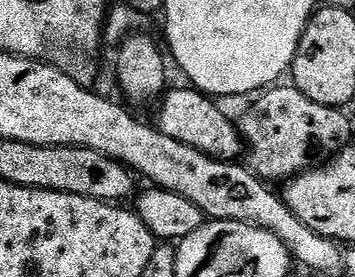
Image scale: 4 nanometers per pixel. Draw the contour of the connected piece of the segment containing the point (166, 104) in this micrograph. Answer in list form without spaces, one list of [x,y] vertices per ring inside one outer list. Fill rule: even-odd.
[[[185,87],[185,89],[169,88],[164,96],[159,98],[160,110],[156,113],[155,128],[162,131],[162,135],[170,135],[170,139],[178,139],[178,143],[186,143],[186,147],[194,147],[215,161],[235,162],[236,157],[245,152],[246,145],[242,140],[235,120],[231,121],[217,102],[199,89]]]

